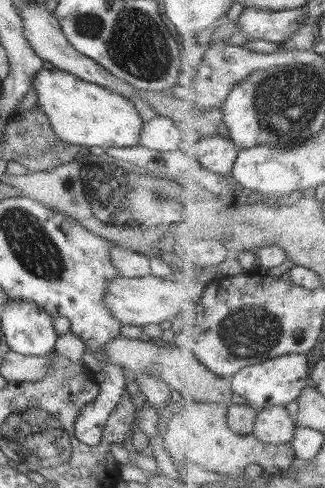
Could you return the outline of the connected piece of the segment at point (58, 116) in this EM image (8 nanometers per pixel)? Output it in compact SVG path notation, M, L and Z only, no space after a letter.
M40 69L33 77L36 104L60 140L84 149L90 146L126 148L139 144L144 122L126 97L60 70Z

